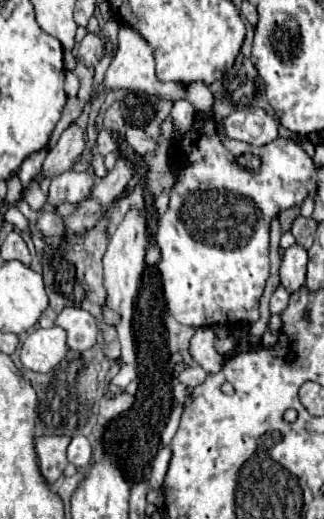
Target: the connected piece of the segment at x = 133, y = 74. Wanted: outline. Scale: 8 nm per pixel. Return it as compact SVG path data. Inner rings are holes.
M123 25L119 29L119 47L117 53L105 73L105 81L103 85L107 89L135 89L139 93L147 93L147 95L157 95L164 100L178 100L186 98L187 87L181 84L159 83L155 77L155 57L153 57L153 49L149 47L149 43L141 37L141 33L137 33L133 27Z

